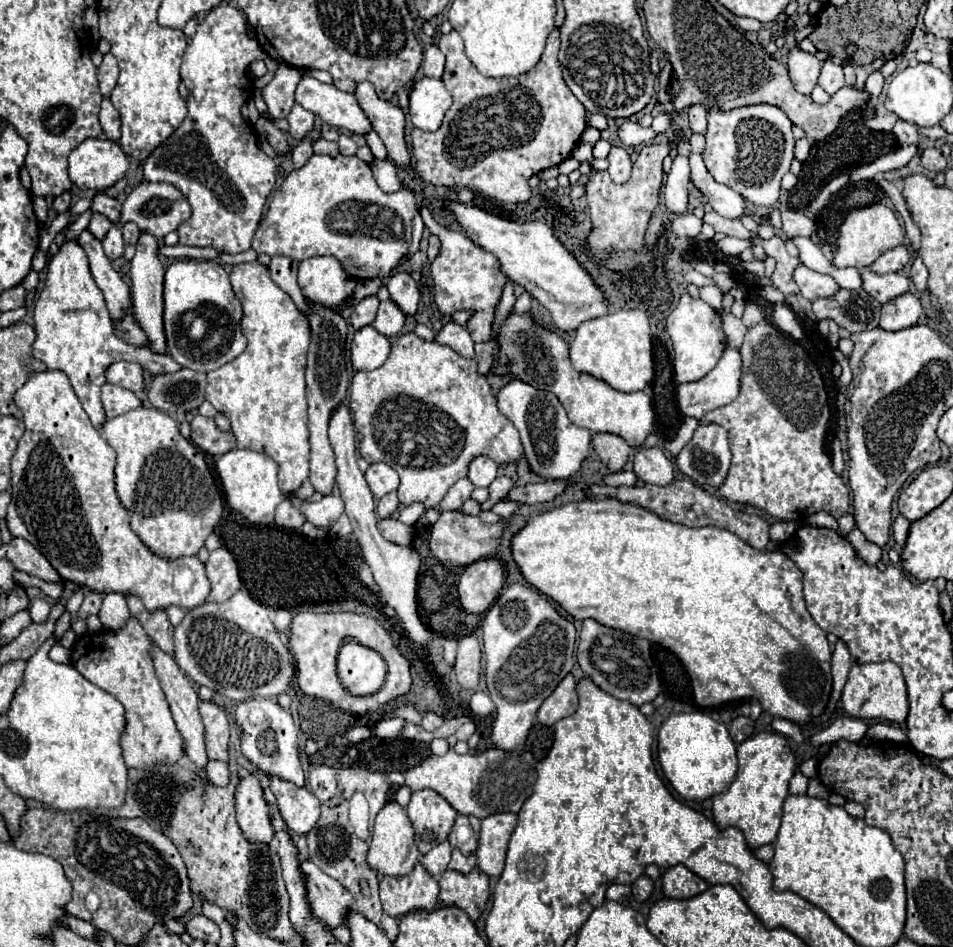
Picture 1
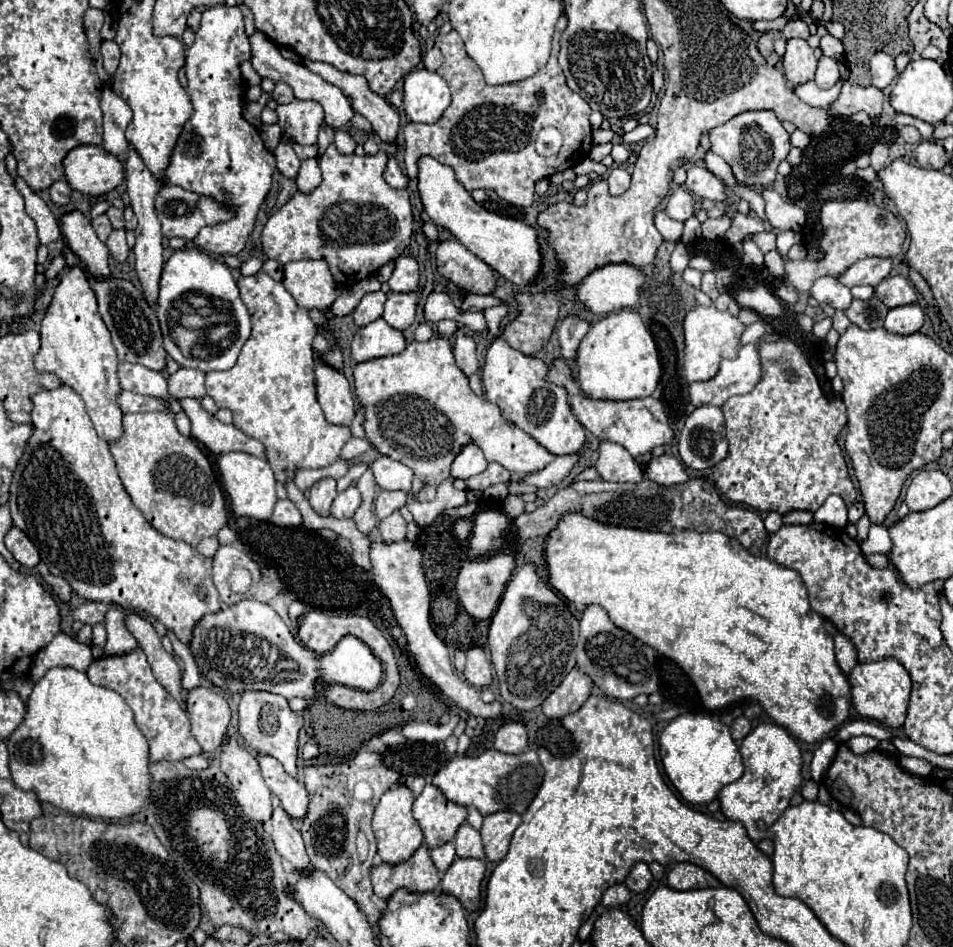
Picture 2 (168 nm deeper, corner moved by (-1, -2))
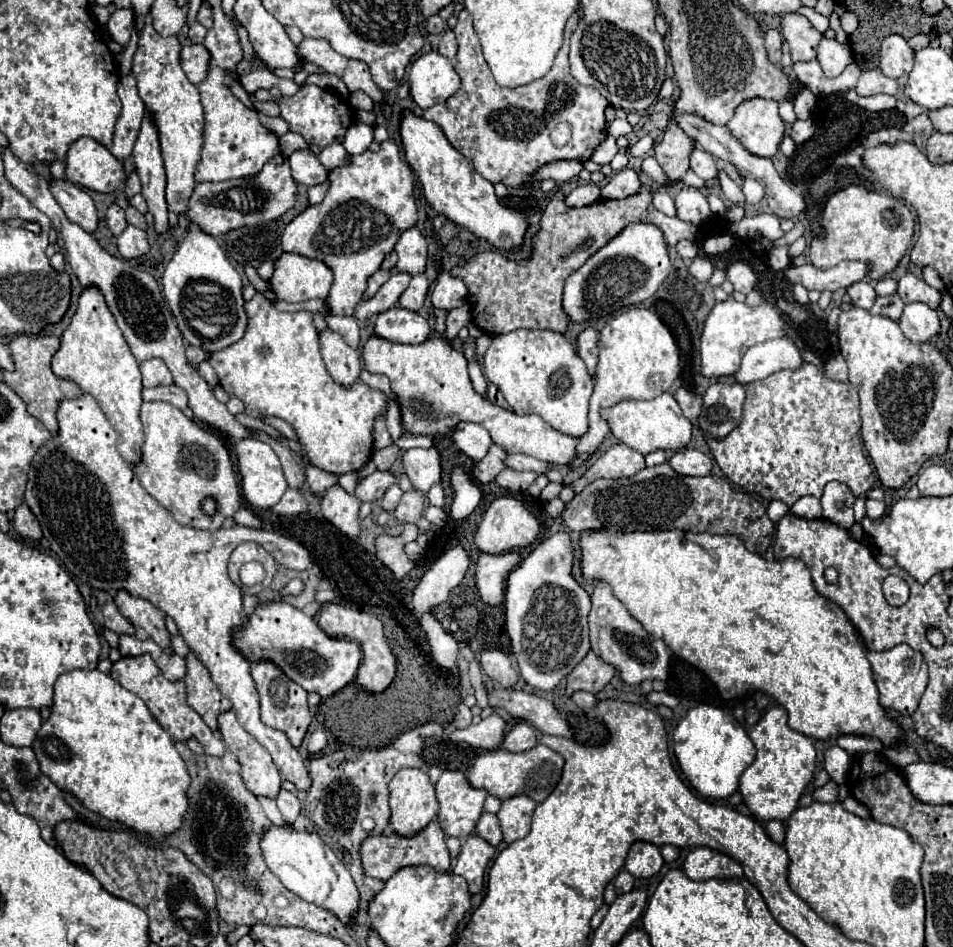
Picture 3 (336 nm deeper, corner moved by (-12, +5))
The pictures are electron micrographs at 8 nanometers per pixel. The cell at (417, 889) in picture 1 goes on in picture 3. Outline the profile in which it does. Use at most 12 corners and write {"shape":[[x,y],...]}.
{"shape":[[434,819],[418,835],[374,835],[362,843],[368,877],[430,865],[450,871],[450,855]]}

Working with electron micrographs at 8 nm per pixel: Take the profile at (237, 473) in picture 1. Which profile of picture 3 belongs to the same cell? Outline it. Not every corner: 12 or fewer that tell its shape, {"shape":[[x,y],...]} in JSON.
{"shape":[[262,441],[234,445],[242,495],[274,507],[288,489],[280,461]]}

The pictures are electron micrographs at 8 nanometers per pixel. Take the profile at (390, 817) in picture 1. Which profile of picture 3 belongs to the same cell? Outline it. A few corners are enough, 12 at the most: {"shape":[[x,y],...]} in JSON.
{"shape":[[402,769],[390,781],[390,825],[416,835],[438,815],[428,775]]}

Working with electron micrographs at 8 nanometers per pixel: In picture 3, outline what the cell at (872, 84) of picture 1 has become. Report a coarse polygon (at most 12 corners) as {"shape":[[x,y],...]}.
{"shape":[[900,35],[880,47],[880,69],[900,79],[912,71],[914,51]]}

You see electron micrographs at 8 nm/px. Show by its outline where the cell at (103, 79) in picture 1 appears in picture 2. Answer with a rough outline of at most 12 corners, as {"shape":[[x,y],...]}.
{"shape":[[103,40],[101,54],[107,74],[115,74],[119,50],[115,40]]}

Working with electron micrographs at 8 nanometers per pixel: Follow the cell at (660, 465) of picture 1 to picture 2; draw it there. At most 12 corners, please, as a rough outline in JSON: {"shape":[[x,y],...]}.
{"shape":[[663,454],[651,458],[645,476],[673,486],[689,480],[681,460]]}

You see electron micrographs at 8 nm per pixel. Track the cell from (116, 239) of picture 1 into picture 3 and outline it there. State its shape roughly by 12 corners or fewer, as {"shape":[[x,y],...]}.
{"shape":[[128,225],[118,237],[124,259],[148,253],[146,231]]}

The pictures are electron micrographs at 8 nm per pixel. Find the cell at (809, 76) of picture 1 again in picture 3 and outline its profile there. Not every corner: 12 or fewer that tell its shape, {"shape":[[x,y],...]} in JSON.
{"shape":[[782,15],[794,63],[816,59],[822,33],[806,17]]}

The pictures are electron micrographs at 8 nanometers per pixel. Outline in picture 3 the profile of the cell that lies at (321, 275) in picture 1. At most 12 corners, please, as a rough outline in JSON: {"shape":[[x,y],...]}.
{"shape":[[282,253],[272,287],[282,301],[326,299],[332,269]]}

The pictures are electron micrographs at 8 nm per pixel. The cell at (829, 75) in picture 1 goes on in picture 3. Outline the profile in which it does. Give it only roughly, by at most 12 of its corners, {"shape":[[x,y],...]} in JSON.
{"shape":[[822,39],[818,63],[828,77],[838,77],[852,51],[836,39]]}

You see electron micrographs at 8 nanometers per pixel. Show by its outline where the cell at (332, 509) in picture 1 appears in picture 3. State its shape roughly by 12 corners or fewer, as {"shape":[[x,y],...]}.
{"shape":[[374,471],[356,485],[362,503],[378,501],[386,489],[398,483],[404,491],[414,489],[406,475]]}

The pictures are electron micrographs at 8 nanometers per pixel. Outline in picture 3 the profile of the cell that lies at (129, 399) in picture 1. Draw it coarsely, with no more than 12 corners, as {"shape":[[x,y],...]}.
{"shape":[[176,387],[142,391],[144,401],[164,401],[178,409],[188,407],[186,393]]}

